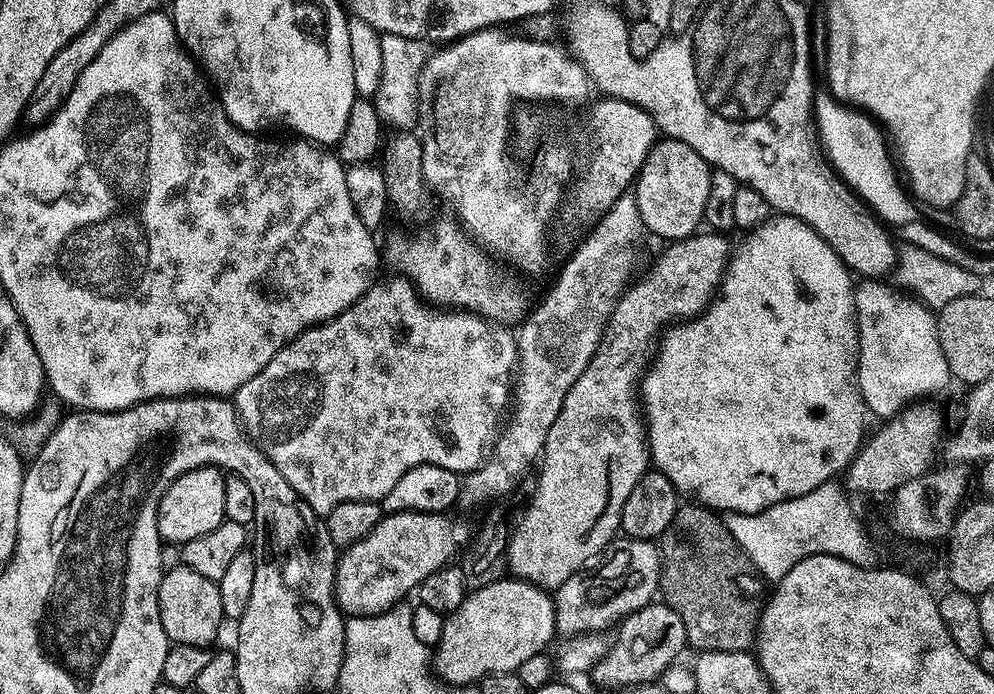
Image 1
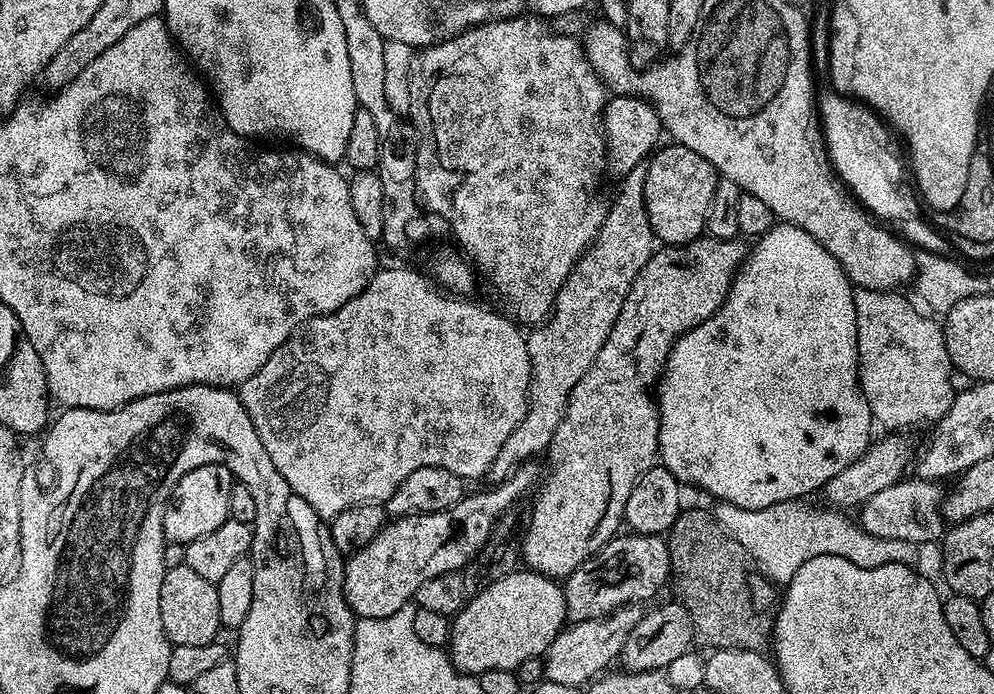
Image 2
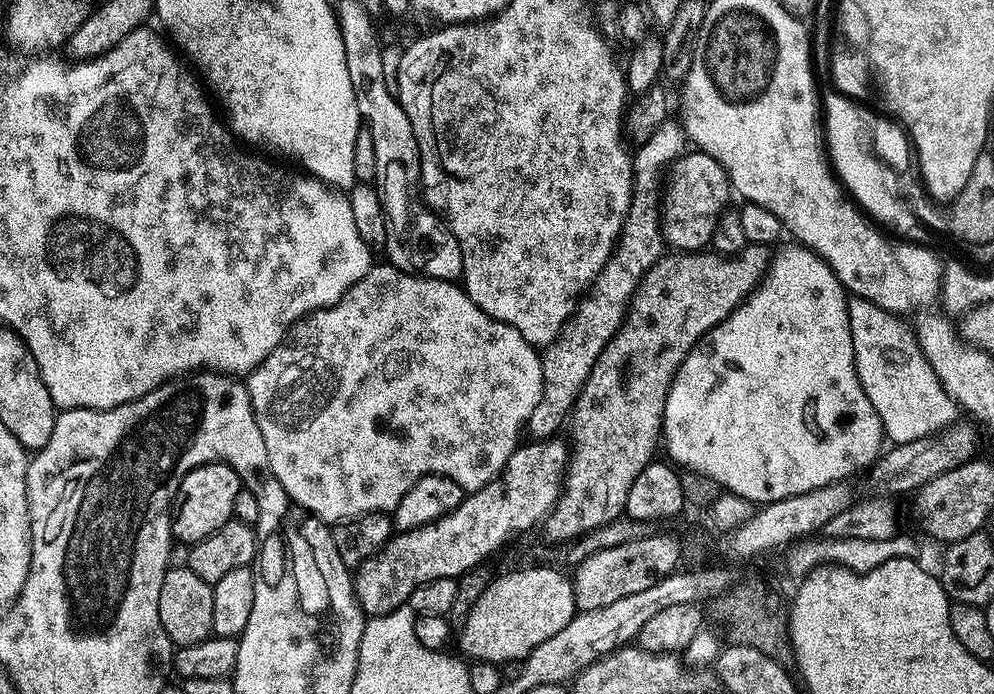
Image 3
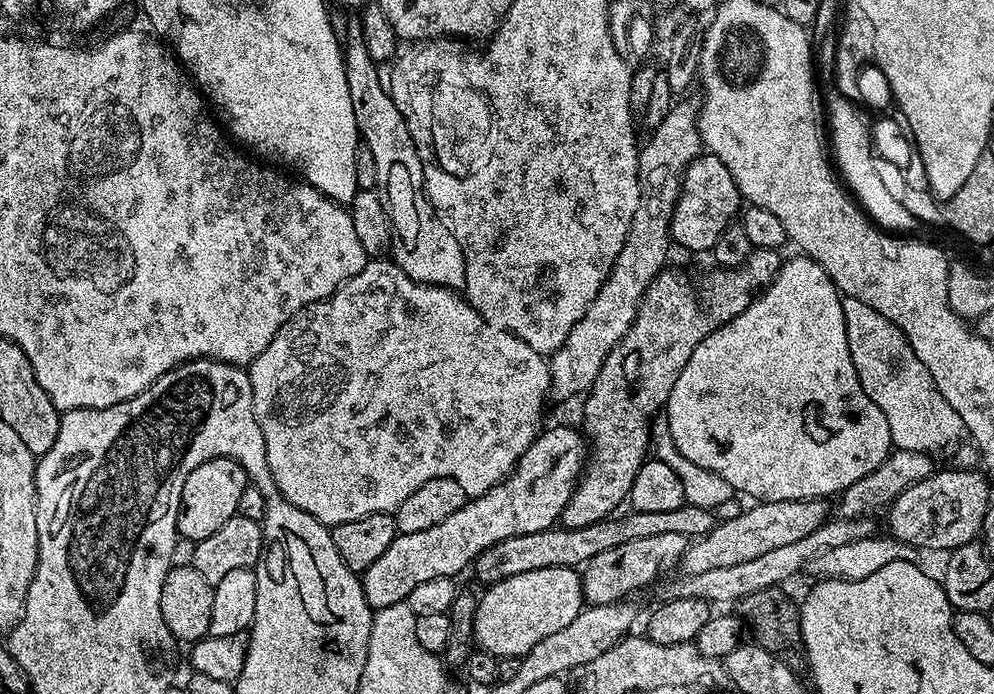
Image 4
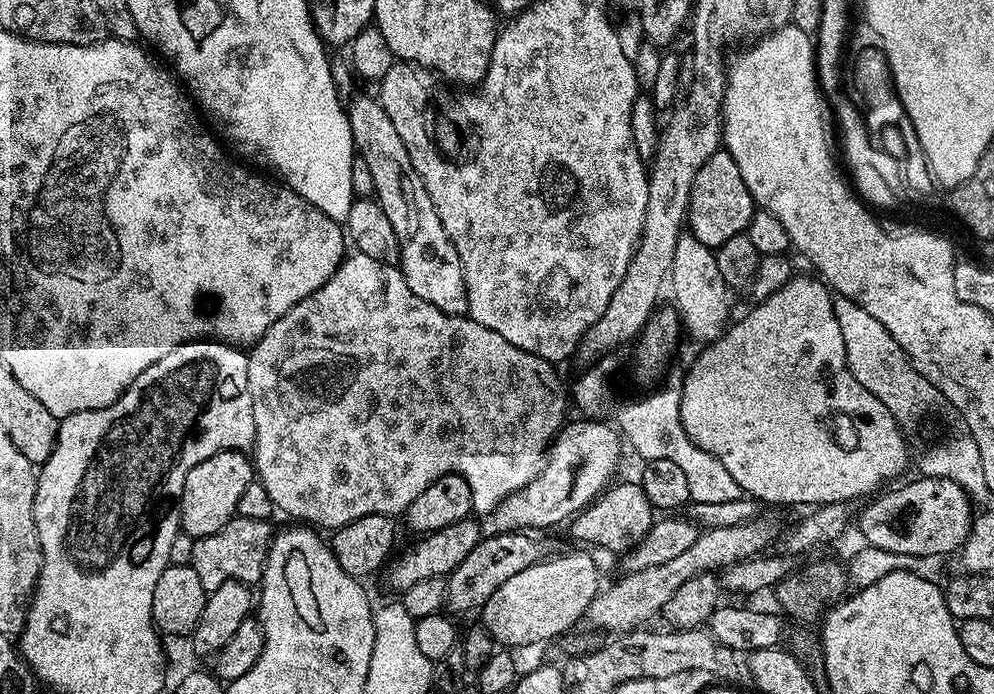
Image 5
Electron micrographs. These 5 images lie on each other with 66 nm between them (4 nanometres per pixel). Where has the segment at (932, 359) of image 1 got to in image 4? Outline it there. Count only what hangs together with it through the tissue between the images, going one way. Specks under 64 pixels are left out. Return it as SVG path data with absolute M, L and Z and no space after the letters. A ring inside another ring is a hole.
M853 296L843 297L842 314L846 318L846 338L854 370L862 390L870 394L870 402L886 414L893 449L936 454L939 448L948 448L960 435L963 437L966 429L962 418L942 398L932 375L904 337L904 331Z

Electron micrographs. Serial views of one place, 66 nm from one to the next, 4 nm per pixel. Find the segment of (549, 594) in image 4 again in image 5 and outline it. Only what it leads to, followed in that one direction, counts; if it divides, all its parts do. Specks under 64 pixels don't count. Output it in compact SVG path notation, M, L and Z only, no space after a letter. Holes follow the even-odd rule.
M567 552L514 574L514 578L510 578L503 586L498 586L494 594L490 594L490 598L482 609L482 615L484 615L482 627L497 645L512 649L520 648L523 644L536 644L539 640L552 640L555 636L570 631L579 620L583 621L587 617L590 602L602 588L600 572L596 569L595 562L586 553Z

